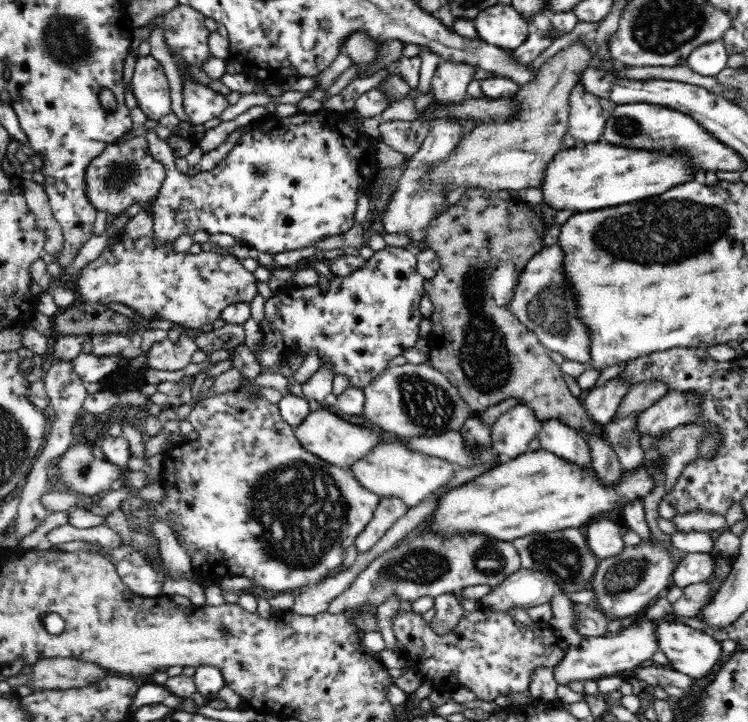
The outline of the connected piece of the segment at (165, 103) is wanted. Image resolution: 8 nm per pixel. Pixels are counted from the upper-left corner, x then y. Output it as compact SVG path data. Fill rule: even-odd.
M152 55L138 56L135 61L131 86L136 106L146 114L148 120L161 122L172 112L170 89L164 69Z

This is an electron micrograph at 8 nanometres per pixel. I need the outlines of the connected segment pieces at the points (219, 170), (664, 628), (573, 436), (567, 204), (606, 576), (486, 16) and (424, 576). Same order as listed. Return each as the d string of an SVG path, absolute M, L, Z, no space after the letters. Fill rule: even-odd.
M323 108L313 113L299 111L288 118L259 115L222 164L212 170L195 169L187 174L174 165L173 149L168 142L160 139L156 131L148 132L145 139L152 159L162 164L166 171L158 196L149 207L153 215L152 233L157 244L173 242L182 232L193 234L196 230L206 230L210 234L230 234L241 244L273 255L302 250L314 246L319 240L343 235L353 227L358 190L370 189L380 169L374 147L380 139L353 130L345 117L343 113Z
M660 623L655 630L659 648L670 660L672 668L697 681L706 681L714 666L722 660L722 645L713 636L684 623Z
M558 419L544 421L538 438L542 449L585 470L592 470L594 463L589 444L578 431L562 421Z
M598 141L584 143L584 146L570 146L556 152L544 168L544 178L540 180L538 188L542 193L542 203L548 207L579 213L626 204L644 196L658 196L660 192L666 192L668 188L694 178L686 153L668 155Z
M642 541L637 547L625 546L620 554L599 560L596 572L590 578L589 589L608 622L618 619L626 623L640 617L672 585L672 580L672 560L664 544L656 541L648 545Z
M498 3L481 10L473 23L482 41L505 51L518 48L529 33L528 21L511 4Z
M417 531L408 534L397 544L389 548L383 555L375 558L355 579L354 582L338 598L332 600L328 612L352 612L363 607L381 606L395 592L398 599L414 603L420 596L440 596L444 592L459 591L469 586L488 585L491 587L502 584L508 575L522 569L520 553L511 542L494 540L492 537L478 533L454 535L453 537L436 537L430 533Z

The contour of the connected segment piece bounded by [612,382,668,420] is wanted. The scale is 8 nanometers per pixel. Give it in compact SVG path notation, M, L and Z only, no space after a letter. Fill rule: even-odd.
M642 382L642 384L631 386L616 409L612 420L640 414L644 409L664 397L667 390L664 382Z

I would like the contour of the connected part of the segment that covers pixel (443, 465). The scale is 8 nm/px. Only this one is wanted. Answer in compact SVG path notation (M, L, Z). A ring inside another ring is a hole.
M382 443L350 468L354 477L370 492L380 496L397 496L409 508L418 506L427 496L448 484L455 476L456 466L442 458L414 452L402 443Z

